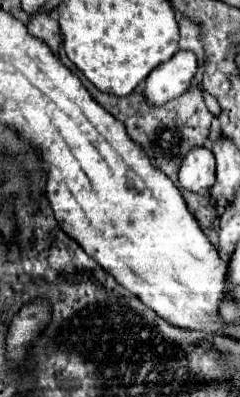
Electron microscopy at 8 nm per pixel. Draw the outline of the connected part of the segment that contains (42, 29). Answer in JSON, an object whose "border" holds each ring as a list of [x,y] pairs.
{"border":[[[31,18],[27,28],[33,36],[37,36],[45,44],[49,44],[49,48],[57,54],[57,48],[59,48],[59,42],[61,42],[61,30],[59,30],[57,22],[39,22],[39,18]]]}

